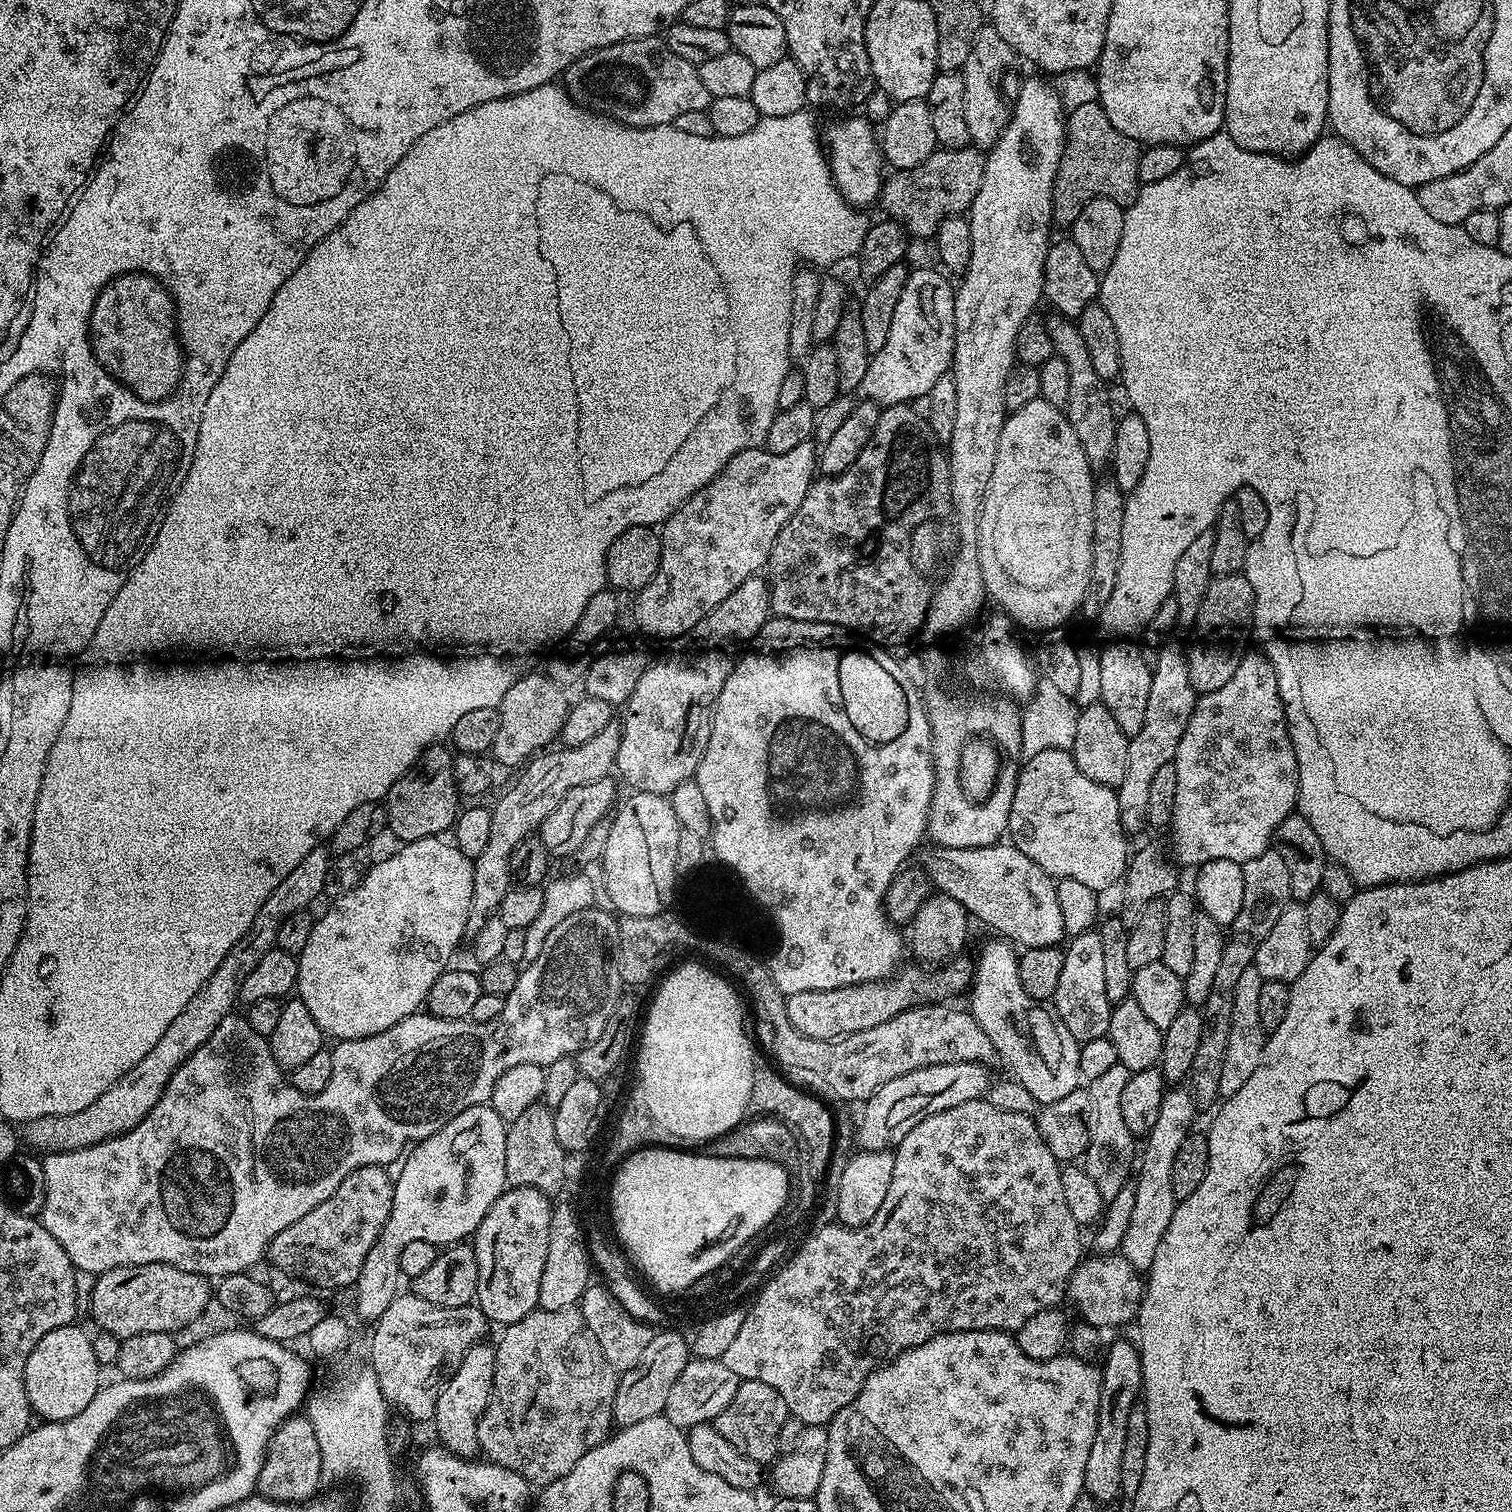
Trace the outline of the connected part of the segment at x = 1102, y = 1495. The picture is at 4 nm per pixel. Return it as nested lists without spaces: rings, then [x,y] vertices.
[[[1116,1340],[1112,1345],[1109,1343],[1102,1356],[1098,1430],[1094,1430],[1094,1442],[1090,1446],[1090,1458],[1086,1462],[1084,1479],[1084,1492],[1093,1496],[1101,1506],[1108,1506],[1111,1500],[1121,1499],[1121,1467],[1122,1453],[1126,1447],[1126,1424],[1130,1422],[1130,1410],[1137,1407],[1141,1399],[1143,1387],[1144,1375],[1139,1347],[1128,1340]]]

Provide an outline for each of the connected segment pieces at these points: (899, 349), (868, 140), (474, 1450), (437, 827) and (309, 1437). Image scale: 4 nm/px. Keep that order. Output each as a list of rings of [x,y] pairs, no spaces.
[[[924,268],[920,272],[920,276],[916,274],[909,275],[906,286],[902,290],[902,298],[898,298],[898,306],[894,306],[894,322],[890,322],[890,338],[886,338],[886,346],[882,346],[882,350],[875,353],[874,356],[874,380],[876,376],[876,384],[869,383],[867,385],[868,392],[866,392],[867,399],[876,401],[881,406],[887,406],[889,404],[907,404],[923,396],[927,396],[933,389],[934,382],[938,381],[938,378],[942,374],[946,374],[952,367],[952,351],[956,345],[956,324],[952,321],[952,315],[954,314],[954,288],[953,285],[948,285],[949,277],[945,275],[943,271],[937,270],[935,272],[932,268]]]
[[[852,116],[849,120],[840,120],[837,124],[830,125],[828,133],[825,136],[823,133],[822,140],[826,145],[828,169],[832,172],[832,181],[836,184],[837,192],[844,195],[849,204],[864,210],[869,207],[867,204],[875,205],[879,201],[880,186],[884,183],[886,176],[885,173],[880,173],[880,166],[882,167],[881,141],[878,139],[876,132],[872,133],[874,131],[873,125],[867,119],[857,116]]]
[[[481,1342],[470,1346],[462,1362],[458,1362],[458,1370],[454,1370],[452,1377],[440,1389],[434,1417],[436,1436],[440,1439],[437,1441],[446,1451],[456,1456],[472,1458],[480,1452],[478,1422],[490,1402],[495,1365],[496,1350],[491,1343],[488,1345],[488,1342]]]
[[[437,742],[424,751],[414,763],[412,769],[405,776],[398,778],[398,782],[394,782],[394,786],[389,790],[386,797],[386,807],[388,810],[387,831],[393,832],[400,839],[400,842],[409,840],[421,840],[427,836],[439,837],[444,831],[451,829],[455,825],[457,816],[460,815],[462,807],[462,797],[456,788],[454,780],[454,752],[451,747],[445,746],[443,743]]]
[[[297,1414],[276,1427],[258,1474],[256,1492],[279,1504],[303,1504],[319,1493],[316,1491],[320,1488],[323,1476],[318,1434],[314,1434],[314,1425],[307,1415]]]

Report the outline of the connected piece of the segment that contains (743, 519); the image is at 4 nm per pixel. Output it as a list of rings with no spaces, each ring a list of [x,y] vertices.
[[[812,440],[802,442],[802,446],[794,446],[794,450],[786,450],[786,454],[774,454],[764,446],[742,450],[738,454],[734,454],[734,458],[730,458],[730,462],[726,462],[723,470],[705,488],[698,490],[669,520],[664,521],[660,532],[658,570],[654,574],[654,578],[650,578],[647,586],[641,588],[634,596],[634,600],[636,600],[636,620],[640,623],[641,630],[649,632],[652,636],[664,636],[663,638],[681,636],[686,630],[694,628],[702,618],[709,616],[723,600],[730,598],[730,594],[734,594],[734,590],[738,590],[738,586],[742,586],[742,582],[746,582],[746,578],[757,575],[768,563],[768,555],[772,549],[774,538],[778,538],[782,526],[786,526],[786,522],[790,522],[790,518],[798,510],[798,506],[802,506],[804,492],[810,490],[817,472],[818,448]]]

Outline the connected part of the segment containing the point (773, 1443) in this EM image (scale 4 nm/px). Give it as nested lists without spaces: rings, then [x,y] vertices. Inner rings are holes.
[[[741,1380],[738,1394],[734,1394],[730,1406],[718,1414],[714,1427],[718,1434],[722,1434],[722,1438],[726,1438],[726,1442],[730,1442],[730,1446],[734,1446],[734,1450],[738,1450],[738,1454],[746,1454],[746,1458],[754,1458],[754,1462],[768,1466],[781,1455],[778,1434],[782,1434],[782,1425],[789,1414],[778,1390],[766,1386],[766,1382]]]

